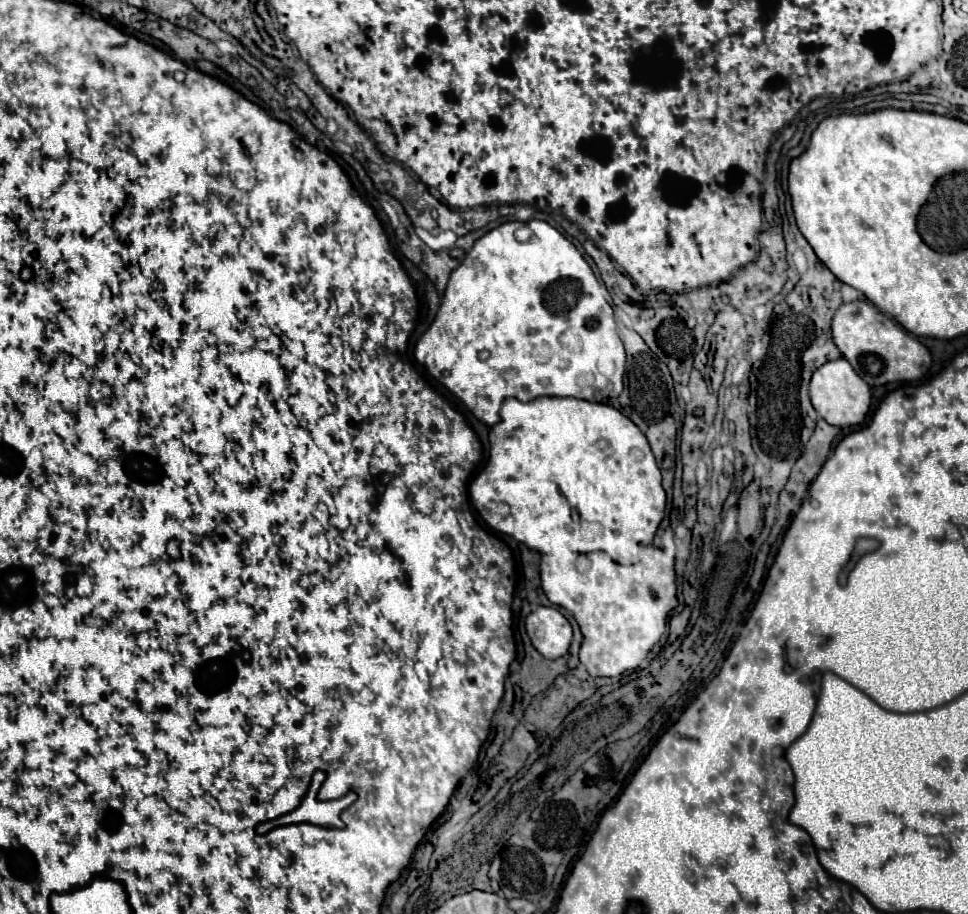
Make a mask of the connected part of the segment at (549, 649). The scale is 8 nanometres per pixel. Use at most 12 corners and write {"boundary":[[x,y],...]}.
{"boundary":[[539,606],[525,620],[533,648],[547,660],[567,654],[571,624]]}

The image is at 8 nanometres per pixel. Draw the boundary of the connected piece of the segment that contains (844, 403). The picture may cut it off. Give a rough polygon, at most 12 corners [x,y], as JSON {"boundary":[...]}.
{"boundary":[[845,358],[823,364],[809,394],[833,426],[861,424],[869,384]]}

